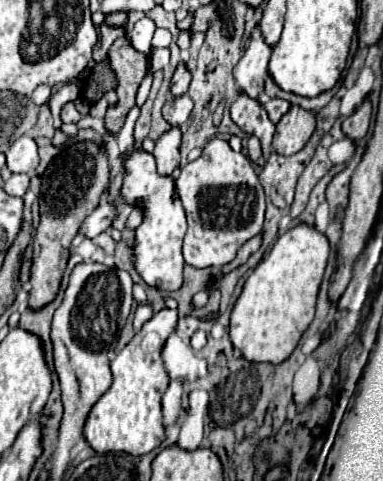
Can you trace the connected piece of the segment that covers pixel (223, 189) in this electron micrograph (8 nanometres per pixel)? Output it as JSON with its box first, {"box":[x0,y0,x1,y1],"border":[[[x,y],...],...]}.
{"box":[177,137,263,267],"border":[[[213,137],[203,147],[201,157],[181,169],[177,189],[189,223],[183,257],[193,267],[221,267],[229,263],[237,249],[263,229],[263,187],[251,161],[243,153],[235,153],[225,139]]]}

